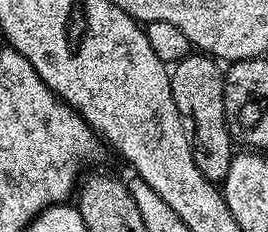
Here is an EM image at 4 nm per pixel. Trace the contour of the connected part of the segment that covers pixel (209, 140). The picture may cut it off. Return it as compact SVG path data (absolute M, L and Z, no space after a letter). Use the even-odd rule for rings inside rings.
M209 54L185 56L170 72L172 98L183 120L184 130L190 136L192 158L200 174L208 181L221 182L228 174L230 159L234 157L235 145L230 138L224 110L223 69L219 61Z

